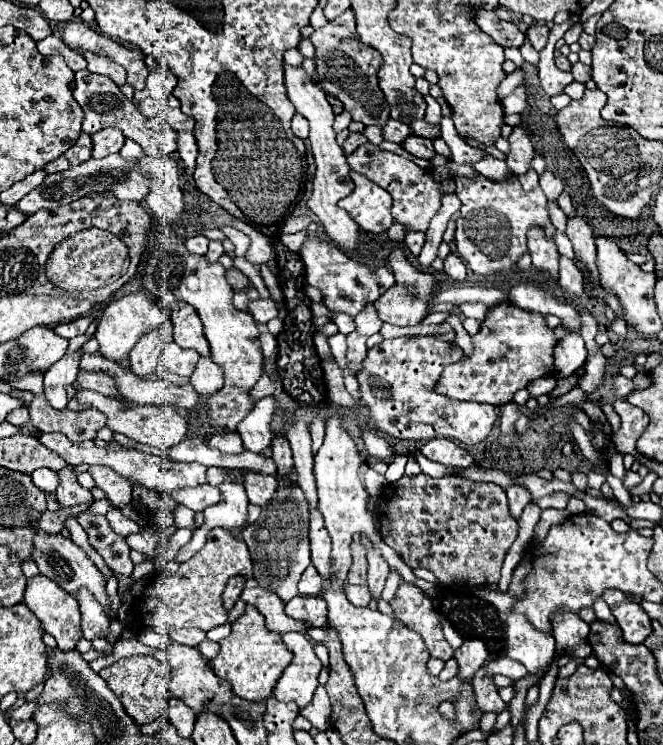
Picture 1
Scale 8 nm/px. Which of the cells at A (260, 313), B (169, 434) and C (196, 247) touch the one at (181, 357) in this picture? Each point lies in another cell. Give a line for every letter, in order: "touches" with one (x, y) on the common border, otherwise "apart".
A: apart
B: apart
C: apart

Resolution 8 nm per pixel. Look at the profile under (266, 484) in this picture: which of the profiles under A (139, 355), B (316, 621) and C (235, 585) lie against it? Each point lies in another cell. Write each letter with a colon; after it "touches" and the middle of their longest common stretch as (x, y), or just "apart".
A: apart
B: apart
C: apart

